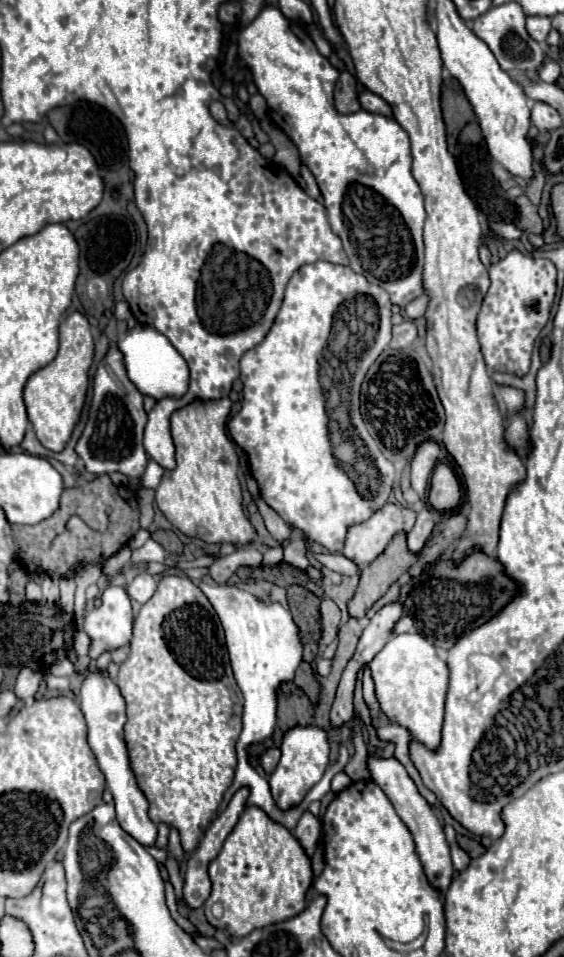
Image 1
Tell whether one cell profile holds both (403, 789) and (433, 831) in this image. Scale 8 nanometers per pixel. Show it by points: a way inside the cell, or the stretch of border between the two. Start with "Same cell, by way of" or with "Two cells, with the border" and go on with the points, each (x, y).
Same cell, by way of (423, 808)

